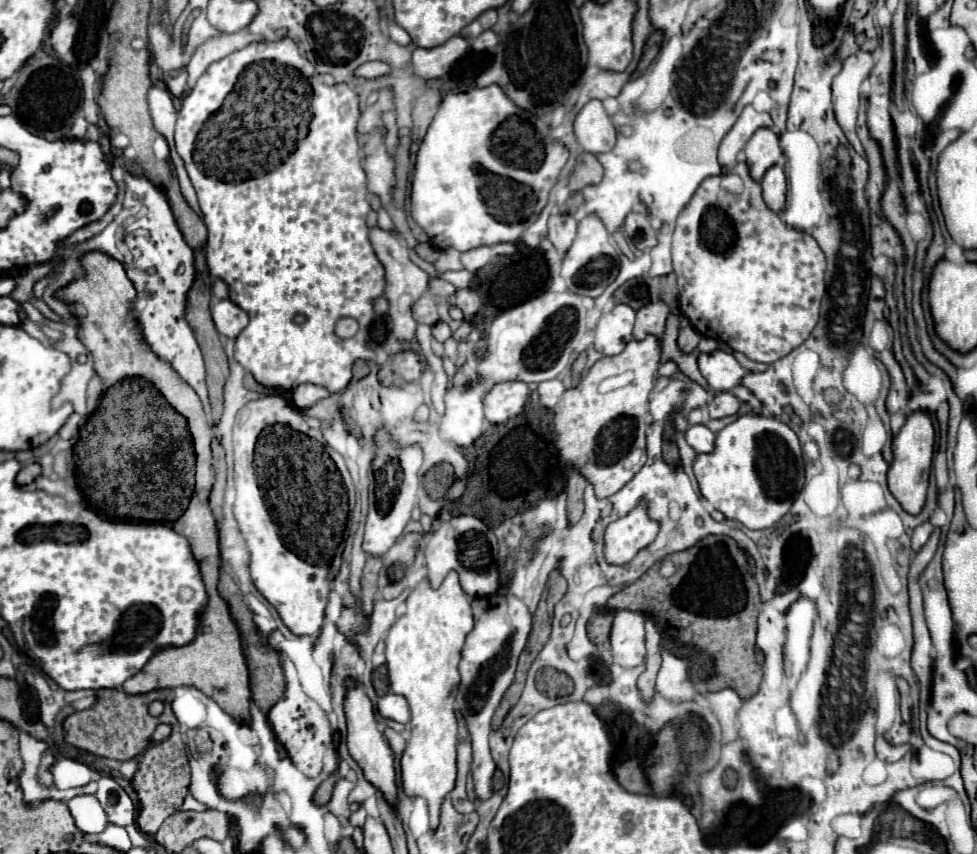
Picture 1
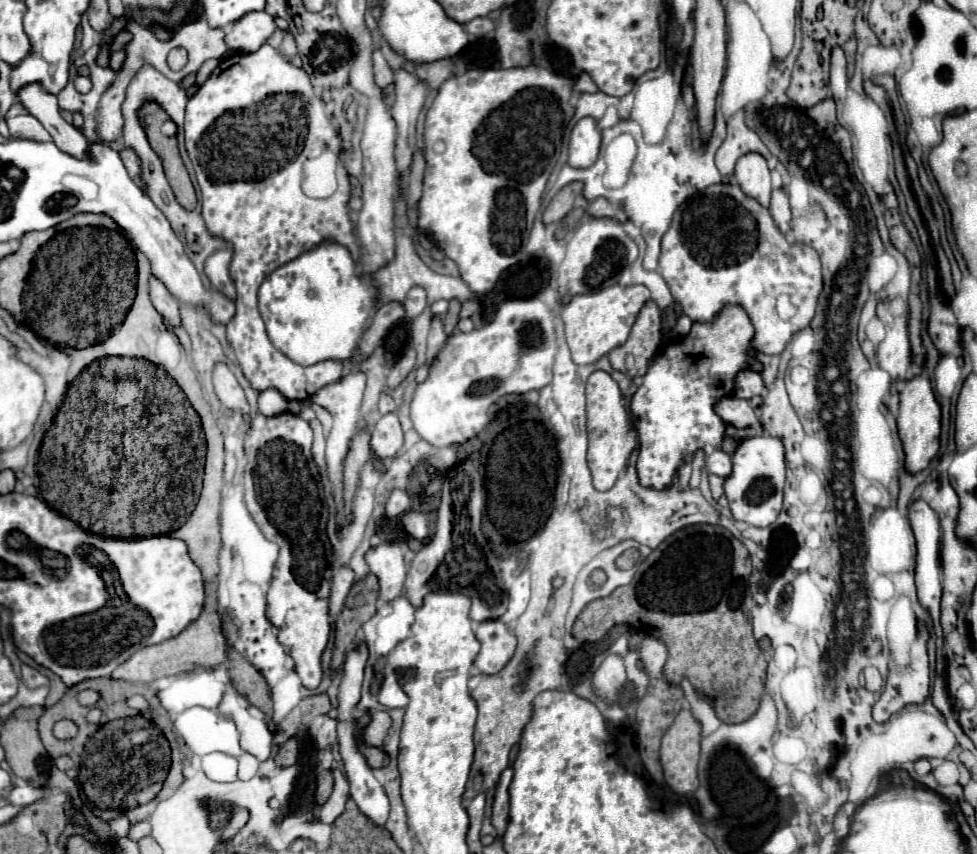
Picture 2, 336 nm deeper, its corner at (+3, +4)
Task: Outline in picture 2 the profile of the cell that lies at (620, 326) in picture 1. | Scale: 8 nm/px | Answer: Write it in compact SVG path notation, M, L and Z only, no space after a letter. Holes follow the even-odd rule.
M612 285L608 289L574 297L568 305L562 305L562 319L566 325L566 341L576 365L596 363L600 357L608 355L612 349L626 343L630 327L634 325L642 305L650 299L650 291L644 285L620 287Z

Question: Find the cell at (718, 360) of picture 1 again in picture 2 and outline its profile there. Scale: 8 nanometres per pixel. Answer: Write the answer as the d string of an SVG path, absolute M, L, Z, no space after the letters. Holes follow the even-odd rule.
M744 371L740 373L740 377L736 377L736 389L734 389L736 397L752 399L762 393L764 393L764 381L756 371Z

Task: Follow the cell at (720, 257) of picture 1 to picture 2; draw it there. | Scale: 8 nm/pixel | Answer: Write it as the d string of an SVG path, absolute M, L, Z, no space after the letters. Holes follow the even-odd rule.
M730 183L712 185L696 193L696 197L690 197L688 201L684 201L684 205L680 205L680 209L676 209L676 217L672 219L672 225L662 239L660 275L670 287L674 299L682 305L684 313L692 321L712 321L712 317L728 303L742 305L756 329L752 345L756 351L766 355L782 353L790 337L810 325L822 291L822 267L818 253L802 243L790 245L774 225L770 211L758 201L744 197L744 193L740 193L740 187ZM782 293L792 295L792 301L798 305L798 313L788 321L782 321L774 311L776 299Z

